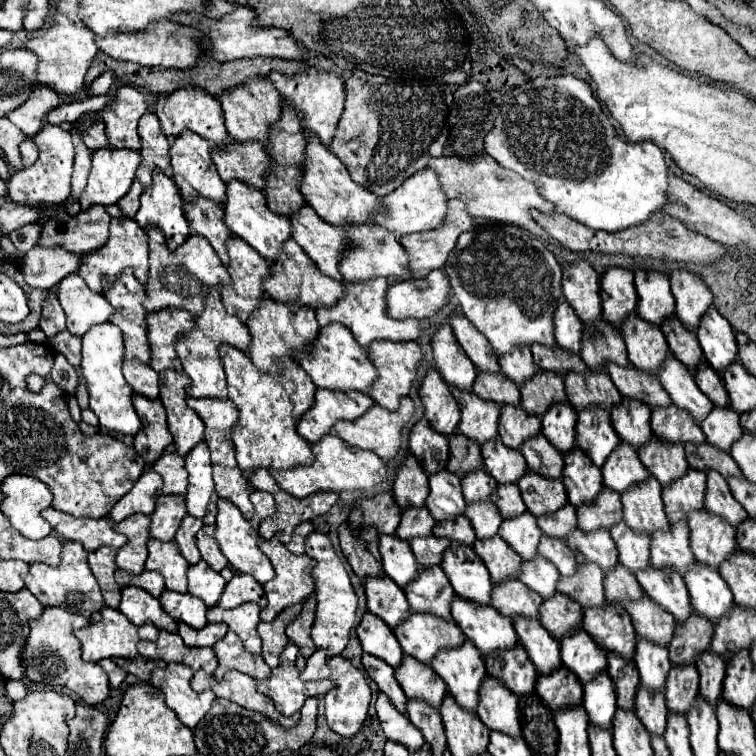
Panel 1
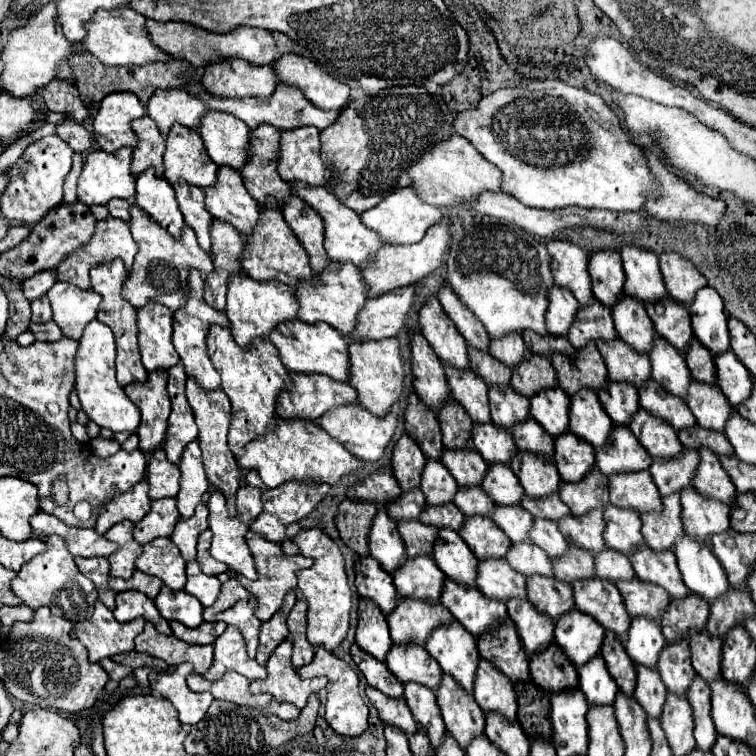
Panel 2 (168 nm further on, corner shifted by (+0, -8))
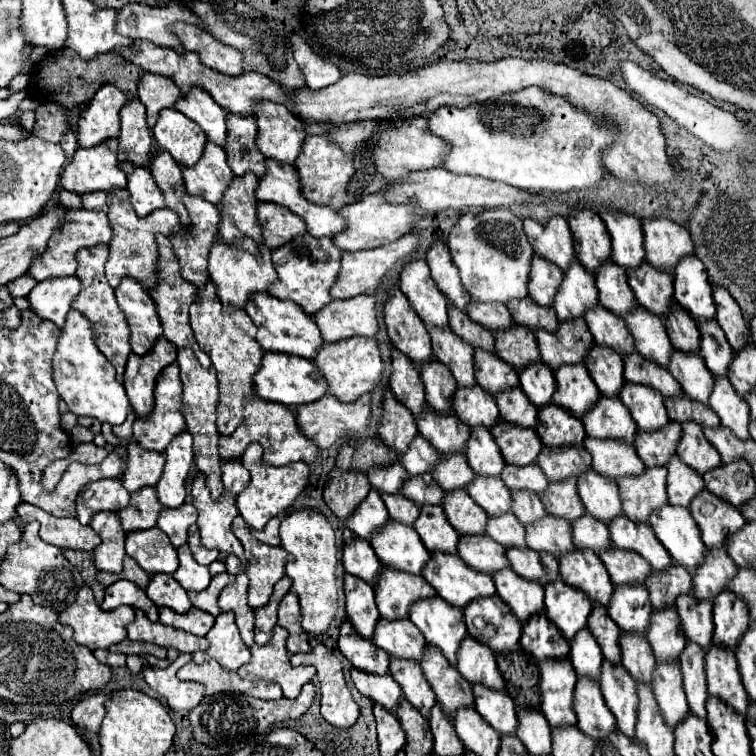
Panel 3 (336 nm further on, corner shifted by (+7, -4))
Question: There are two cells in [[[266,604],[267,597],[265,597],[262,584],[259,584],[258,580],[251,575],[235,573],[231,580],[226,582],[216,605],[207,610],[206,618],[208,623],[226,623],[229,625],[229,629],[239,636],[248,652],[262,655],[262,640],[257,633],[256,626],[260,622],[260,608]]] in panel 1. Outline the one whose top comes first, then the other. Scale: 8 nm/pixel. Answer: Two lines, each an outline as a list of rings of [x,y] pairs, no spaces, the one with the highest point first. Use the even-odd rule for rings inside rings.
[[[235,573],[231,580],[226,582],[216,605],[220,608],[231,609],[247,602],[255,602],[263,608],[267,604],[263,586],[251,575]]]
[[[247,602],[231,609],[215,605],[207,610],[206,618],[208,623],[226,623],[239,636],[248,652],[262,655],[262,640],[256,630],[260,622],[259,604]]]

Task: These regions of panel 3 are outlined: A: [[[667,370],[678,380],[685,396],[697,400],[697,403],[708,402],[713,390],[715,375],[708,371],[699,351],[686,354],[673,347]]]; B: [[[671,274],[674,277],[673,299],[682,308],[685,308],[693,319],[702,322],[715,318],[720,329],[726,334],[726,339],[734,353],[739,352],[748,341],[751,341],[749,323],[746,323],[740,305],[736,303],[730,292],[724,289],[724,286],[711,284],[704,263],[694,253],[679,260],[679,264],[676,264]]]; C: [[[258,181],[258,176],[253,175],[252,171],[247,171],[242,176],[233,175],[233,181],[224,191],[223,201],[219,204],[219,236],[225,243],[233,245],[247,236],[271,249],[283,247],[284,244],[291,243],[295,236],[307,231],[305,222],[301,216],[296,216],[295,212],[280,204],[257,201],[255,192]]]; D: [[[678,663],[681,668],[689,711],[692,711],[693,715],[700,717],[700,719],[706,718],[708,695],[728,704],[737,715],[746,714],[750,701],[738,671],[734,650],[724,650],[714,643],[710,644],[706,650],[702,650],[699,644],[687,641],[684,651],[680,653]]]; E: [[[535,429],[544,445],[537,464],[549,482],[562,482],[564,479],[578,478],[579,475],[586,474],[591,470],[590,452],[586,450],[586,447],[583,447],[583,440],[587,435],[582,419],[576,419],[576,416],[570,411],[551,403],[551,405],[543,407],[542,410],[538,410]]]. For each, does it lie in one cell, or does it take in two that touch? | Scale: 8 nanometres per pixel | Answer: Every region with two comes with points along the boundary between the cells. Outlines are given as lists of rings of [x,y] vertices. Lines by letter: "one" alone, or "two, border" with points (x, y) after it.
A: one
B: two, border (713, 285), (712, 298), (715, 306), (715, 317)
C: two, border (257, 201), (256, 217), (261, 227), (262, 243)
D: two, border (705, 650), (704, 670), (706, 688), (709, 694)
E: two, border (544, 446), (555, 448), (559, 446), (582, 447)

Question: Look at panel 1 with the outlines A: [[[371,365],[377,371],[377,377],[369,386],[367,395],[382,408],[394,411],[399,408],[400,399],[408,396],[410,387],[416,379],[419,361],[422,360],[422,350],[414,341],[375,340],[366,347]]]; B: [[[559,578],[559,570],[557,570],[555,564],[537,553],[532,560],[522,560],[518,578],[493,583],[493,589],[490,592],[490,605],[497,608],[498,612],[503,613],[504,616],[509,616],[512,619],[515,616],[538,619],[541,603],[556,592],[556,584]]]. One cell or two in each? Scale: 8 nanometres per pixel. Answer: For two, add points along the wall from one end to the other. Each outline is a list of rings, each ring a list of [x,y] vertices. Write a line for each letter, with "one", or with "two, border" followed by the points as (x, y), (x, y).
A: one
B: two, border (518, 579), (531, 588), (544, 598)

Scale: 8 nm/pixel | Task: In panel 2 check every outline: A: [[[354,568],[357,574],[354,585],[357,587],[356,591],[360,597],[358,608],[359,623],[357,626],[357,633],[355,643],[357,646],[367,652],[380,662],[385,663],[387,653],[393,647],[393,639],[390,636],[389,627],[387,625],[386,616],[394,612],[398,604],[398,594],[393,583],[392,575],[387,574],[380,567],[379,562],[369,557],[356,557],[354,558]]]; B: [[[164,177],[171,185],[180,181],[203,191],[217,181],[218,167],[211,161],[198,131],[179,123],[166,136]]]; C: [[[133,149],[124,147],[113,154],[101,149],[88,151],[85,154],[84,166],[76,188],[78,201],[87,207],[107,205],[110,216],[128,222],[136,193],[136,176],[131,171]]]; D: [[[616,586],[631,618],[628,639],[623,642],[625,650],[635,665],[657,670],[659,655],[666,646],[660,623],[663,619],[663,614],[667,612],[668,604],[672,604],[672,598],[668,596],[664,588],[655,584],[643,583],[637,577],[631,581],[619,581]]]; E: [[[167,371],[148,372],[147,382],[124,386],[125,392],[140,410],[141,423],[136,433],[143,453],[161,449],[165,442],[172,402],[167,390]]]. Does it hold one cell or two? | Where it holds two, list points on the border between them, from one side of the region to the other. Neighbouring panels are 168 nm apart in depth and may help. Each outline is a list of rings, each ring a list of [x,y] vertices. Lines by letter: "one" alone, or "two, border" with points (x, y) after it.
A: two, border (360, 598), (370, 599), (385, 616)
B: one
C: two, border (132, 200), (130, 198), (113, 198), (105, 204)
D: two, border (631, 619), (633, 617), (646, 617), (659, 623)
E: one

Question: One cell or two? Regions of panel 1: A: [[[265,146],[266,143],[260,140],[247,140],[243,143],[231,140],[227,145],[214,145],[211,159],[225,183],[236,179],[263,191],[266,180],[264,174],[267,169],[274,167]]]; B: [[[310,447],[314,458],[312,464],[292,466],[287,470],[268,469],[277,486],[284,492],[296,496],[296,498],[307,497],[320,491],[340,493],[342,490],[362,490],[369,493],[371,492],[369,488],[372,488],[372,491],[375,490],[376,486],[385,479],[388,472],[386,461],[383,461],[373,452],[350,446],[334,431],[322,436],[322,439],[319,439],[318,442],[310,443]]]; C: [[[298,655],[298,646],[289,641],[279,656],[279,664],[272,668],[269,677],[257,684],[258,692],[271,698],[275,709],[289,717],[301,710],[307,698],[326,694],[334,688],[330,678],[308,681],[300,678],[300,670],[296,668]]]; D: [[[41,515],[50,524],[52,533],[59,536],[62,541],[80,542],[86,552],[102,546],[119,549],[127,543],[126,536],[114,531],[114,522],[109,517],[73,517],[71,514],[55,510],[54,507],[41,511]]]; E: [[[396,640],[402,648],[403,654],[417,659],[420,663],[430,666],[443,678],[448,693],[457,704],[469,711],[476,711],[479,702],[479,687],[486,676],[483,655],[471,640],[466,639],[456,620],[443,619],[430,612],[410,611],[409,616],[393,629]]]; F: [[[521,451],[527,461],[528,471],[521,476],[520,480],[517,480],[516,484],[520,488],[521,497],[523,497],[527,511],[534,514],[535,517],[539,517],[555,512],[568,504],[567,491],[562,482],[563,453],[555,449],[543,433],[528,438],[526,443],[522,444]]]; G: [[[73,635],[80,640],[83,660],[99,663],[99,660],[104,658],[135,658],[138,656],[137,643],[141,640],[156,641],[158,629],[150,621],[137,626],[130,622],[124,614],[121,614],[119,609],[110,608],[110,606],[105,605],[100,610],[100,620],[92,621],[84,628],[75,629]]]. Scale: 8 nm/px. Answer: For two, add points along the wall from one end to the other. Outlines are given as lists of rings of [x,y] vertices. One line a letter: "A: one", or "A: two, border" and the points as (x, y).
A: one
B: one
C: one
D: one
E: two, border (466, 639), (458, 645), (441, 649), (430, 660), (430, 664)
F: two, border (528, 471), (534, 471), (549, 478), (559, 477), (561, 479)
G: one

